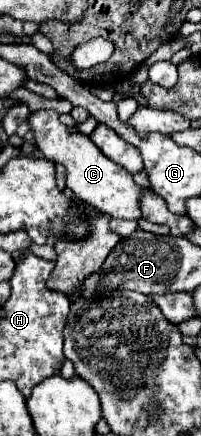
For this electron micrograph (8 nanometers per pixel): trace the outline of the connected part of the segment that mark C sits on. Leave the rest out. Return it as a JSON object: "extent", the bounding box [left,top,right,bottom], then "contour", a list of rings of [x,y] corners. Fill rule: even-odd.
{"extent":[29,110,141,220],"contour":[[[39,110],[29,116],[29,124],[35,132],[35,142],[39,146],[39,152],[45,154],[55,164],[63,164],[67,170],[67,188],[81,200],[85,200],[89,206],[97,208],[99,212],[123,218],[123,220],[141,220],[141,188],[133,182],[133,176],[123,168],[111,162],[101,150],[91,142],[89,136],[77,132],[71,134],[67,126],[59,122],[59,114],[55,110]]]}

